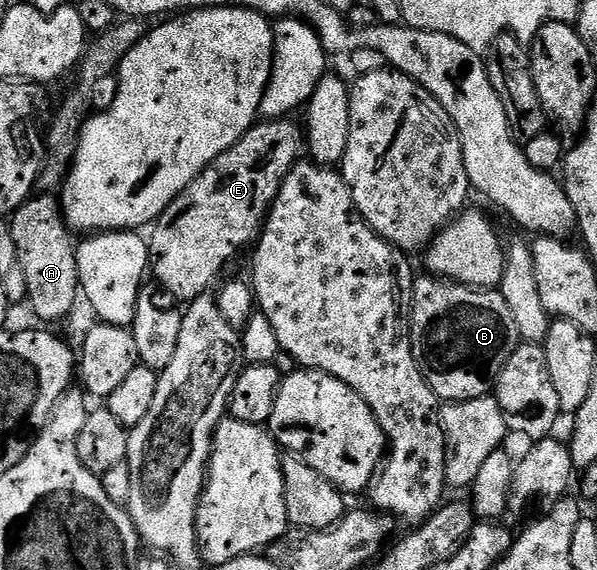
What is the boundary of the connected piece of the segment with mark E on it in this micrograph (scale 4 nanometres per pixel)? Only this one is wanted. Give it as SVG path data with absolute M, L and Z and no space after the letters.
M295 119L264 120L252 125L252 129L230 150L221 154L176 201L164 211L151 229L152 241L148 244L147 259L156 268L156 280L176 300L191 302L205 295L212 283L217 283L216 275L224 268L227 260L232 260L236 252L251 245L259 237L268 210L276 201L280 184L288 176L289 170L298 163L302 153L302 128L295 124Z

